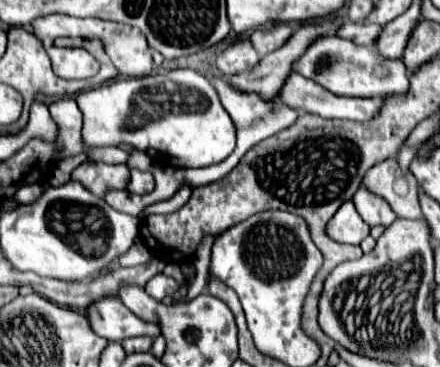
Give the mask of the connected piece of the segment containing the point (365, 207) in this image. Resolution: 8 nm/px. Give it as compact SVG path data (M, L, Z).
M359 187L357 195L353 197L353 203L357 207L357 213L363 217L365 223L369 223L371 227L375 225L391 225L397 217L393 211L389 211L389 205L385 203L385 199L371 195L369 191L365 191L363 187Z

